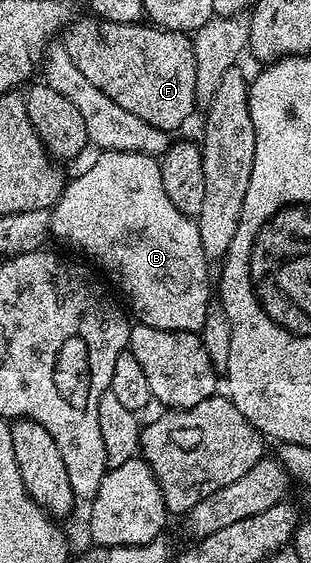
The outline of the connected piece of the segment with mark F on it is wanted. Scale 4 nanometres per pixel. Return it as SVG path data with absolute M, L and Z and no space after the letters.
M90 17L91 19L79 19L75 24L72 22L70 26L62 32L61 42L66 47L69 57L78 65L81 73L93 81L93 85L97 85L97 89L101 89L101 93L105 93L105 97L117 101L117 105L121 105L121 109L129 109L129 113L137 113L137 117L141 117L143 121L149 121L149 125L157 125L162 131L168 133L174 132L174 127L179 127L191 115L191 110L197 107L195 98L195 45L194 42L182 31L169 31L154 25L146 25L142 22L138 23L114 23L108 19L100 19L98 17Z

